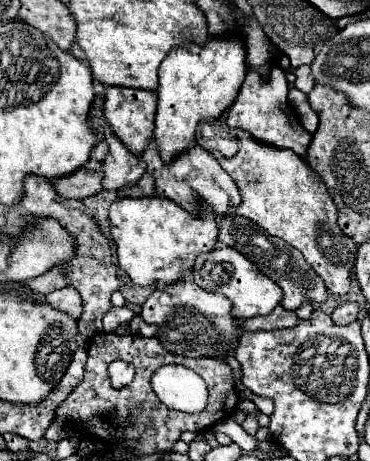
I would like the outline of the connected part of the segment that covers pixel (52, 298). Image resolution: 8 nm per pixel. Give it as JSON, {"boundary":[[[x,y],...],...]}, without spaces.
{"boundary":[[[64,287],[60,291],[54,291],[54,293],[48,293],[44,297],[38,297],[38,301],[48,301],[52,307],[70,313],[74,319],[78,319],[82,315],[82,297],[72,287]]]}

